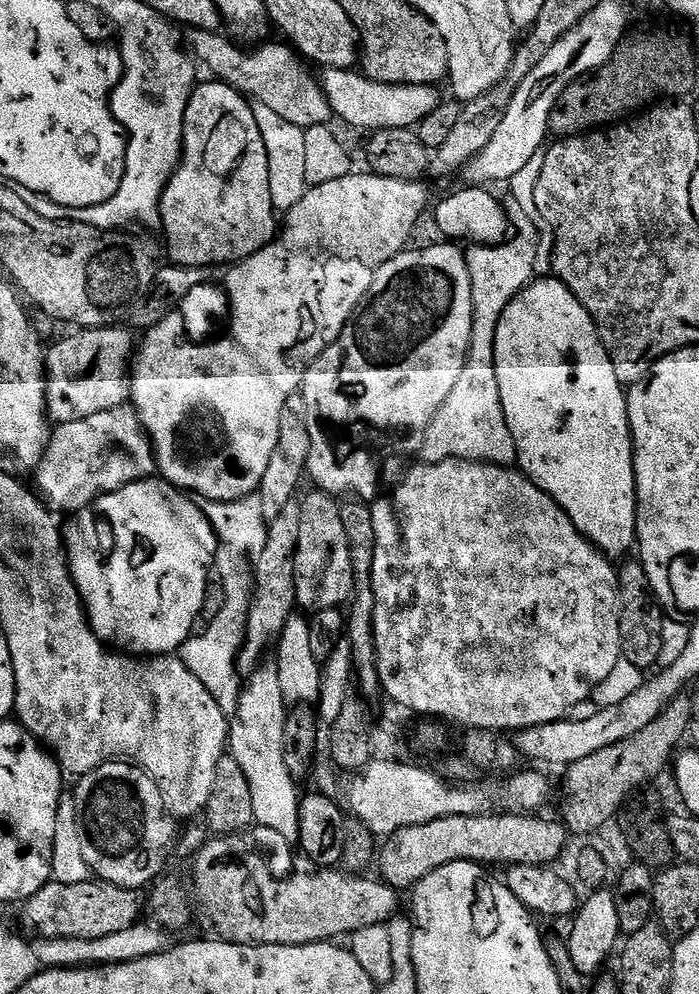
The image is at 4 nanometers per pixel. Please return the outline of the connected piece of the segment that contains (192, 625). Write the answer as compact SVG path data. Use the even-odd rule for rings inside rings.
M160 478L136 480L125 488L100 497L98 508L104 511L105 521L88 516L92 514L84 514L69 519L72 521L66 524L64 532L68 565L84 603L84 611L88 614L88 624L105 645L137 658L179 653L180 647L194 635L216 563L216 532L212 523L204 517L203 507L180 490L171 493L171 500L164 493L164 488L165 481ZM107 528L112 537L104 544L100 535Z

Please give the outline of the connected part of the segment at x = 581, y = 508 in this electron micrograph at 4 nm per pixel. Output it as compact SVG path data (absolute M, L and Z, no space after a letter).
M533 279L528 287L519 292L506 306L498 324L498 334L494 342L494 358L496 359L496 373L498 374L498 394L502 398L502 414L506 414L506 426L510 426L510 434L516 443L516 464L519 471L528 477L538 490L550 494L558 506L574 522L574 526L586 537L594 547L599 548L605 556L617 558L627 557L628 551L633 551L636 544L636 470L634 466L634 450L632 448L632 431L628 421L628 398L625 389L618 382L618 374L614 374L614 362L610 362L610 354L600 341L598 330L590 318L590 314L578 302L578 298L565 284L558 279Z

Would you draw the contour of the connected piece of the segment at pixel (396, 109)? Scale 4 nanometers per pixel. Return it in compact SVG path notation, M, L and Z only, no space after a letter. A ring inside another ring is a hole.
M324 68L321 73L318 79L332 107L333 117L337 121L345 120L352 128L365 128L365 133L368 134L383 128L415 129L422 122L422 118L426 118L426 114L438 110L438 106L442 103L442 95L440 96L439 92L441 89L430 84L383 84L371 80L363 71L352 68Z

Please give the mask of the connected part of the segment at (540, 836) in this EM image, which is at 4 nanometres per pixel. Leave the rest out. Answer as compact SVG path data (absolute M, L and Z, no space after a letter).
M502 812L490 816L459 816L458 818L438 818L434 822L426 822L422 826L406 826L406 830L398 830L393 836L383 841L378 852L379 875L384 883L397 890L411 889L422 878L426 878L434 870L456 860L469 860L471 864L542 864L555 865L556 859L564 852L570 841L570 833L559 819L543 820L540 814L513 814Z

